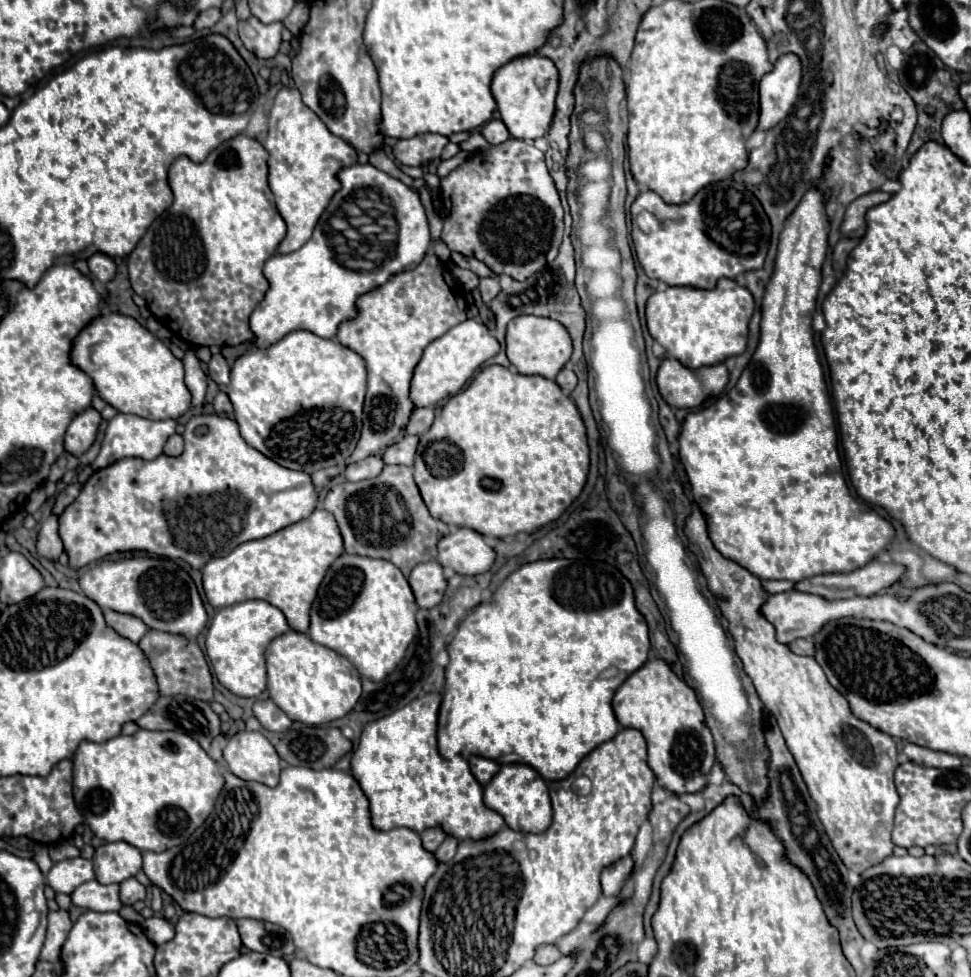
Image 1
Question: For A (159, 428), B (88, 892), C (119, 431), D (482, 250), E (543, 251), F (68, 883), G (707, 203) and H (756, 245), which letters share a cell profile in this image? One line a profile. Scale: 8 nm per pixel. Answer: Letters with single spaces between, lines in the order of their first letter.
A C
B
D E
F
G H

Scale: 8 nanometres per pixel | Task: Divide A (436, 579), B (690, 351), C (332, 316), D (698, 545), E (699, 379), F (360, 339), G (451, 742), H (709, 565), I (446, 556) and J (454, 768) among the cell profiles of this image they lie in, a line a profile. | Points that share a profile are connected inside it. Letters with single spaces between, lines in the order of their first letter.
A
B
C
D H
E
F
G
I
J

